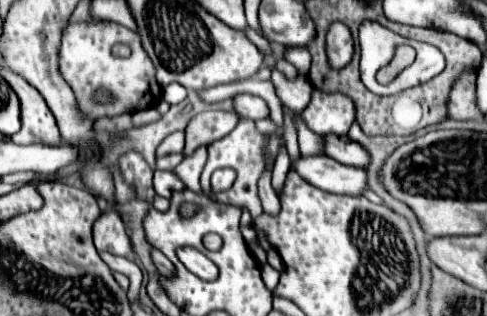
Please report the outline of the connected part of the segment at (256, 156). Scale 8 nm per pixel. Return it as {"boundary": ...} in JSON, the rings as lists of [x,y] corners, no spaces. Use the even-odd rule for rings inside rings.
{"boundary":[[[242,119],[238,123],[238,127],[228,133],[226,137],[222,137],[220,141],[214,141],[208,145],[208,161],[206,161],[206,167],[202,171],[202,177],[200,177],[200,183],[202,183],[202,191],[216,203],[226,203],[226,205],[234,205],[234,207],[240,207],[240,209],[248,209],[252,217],[258,217],[262,213],[262,205],[260,205],[260,197],[258,197],[258,189],[256,189],[256,183],[258,183],[258,177],[262,175],[264,171],[264,147],[268,147],[270,155],[276,157],[278,153],[278,147],[280,147],[282,139],[272,135],[268,141],[264,139],[264,135],[256,129],[254,121],[248,121],[248,119]],[[224,167],[230,167],[236,171],[236,181],[230,189],[226,191],[220,191],[220,193],[212,193],[210,191],[210,175],[212,171],[216,169],[224,169]]]}

